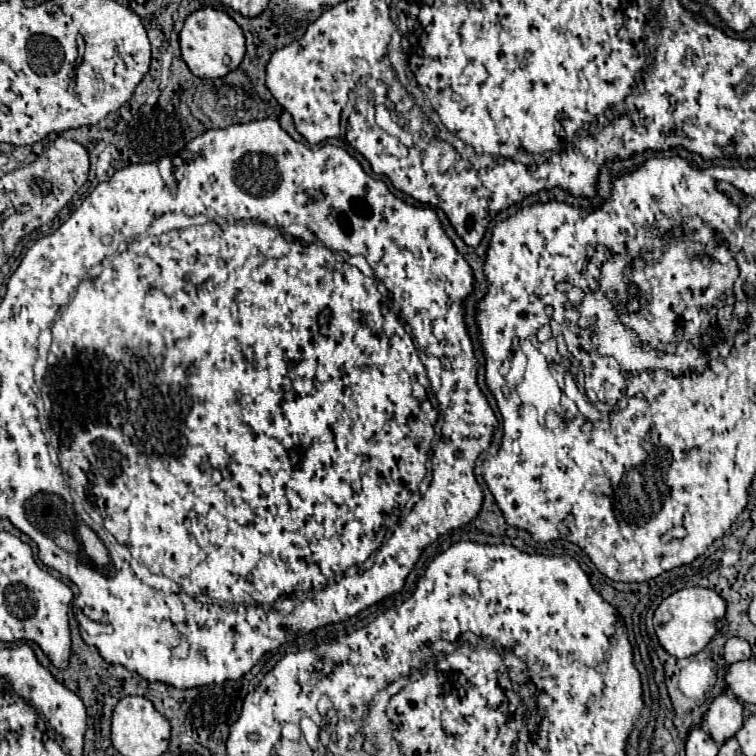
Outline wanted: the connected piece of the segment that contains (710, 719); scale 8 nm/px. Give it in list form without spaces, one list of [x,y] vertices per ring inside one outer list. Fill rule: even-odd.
[[[728,693],[716,695],[704,715],[704,725],[716,743],[734,737],[742,725],[742,705]]]

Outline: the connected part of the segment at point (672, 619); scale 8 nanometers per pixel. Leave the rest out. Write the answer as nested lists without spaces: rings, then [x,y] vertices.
[[[688,587],[666,597],[654,611],[654,631],[660,645],[674,657],[690,657],[702,651],[708,641],[720,631],[726,613],[724,599],[704,587]]]

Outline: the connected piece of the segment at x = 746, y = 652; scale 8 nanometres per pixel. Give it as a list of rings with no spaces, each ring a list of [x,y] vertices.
[[[730,637],[724,645],[724,663],[736,663],[742,659],[750,659],[750,645],[742,641],[742,637]]]

